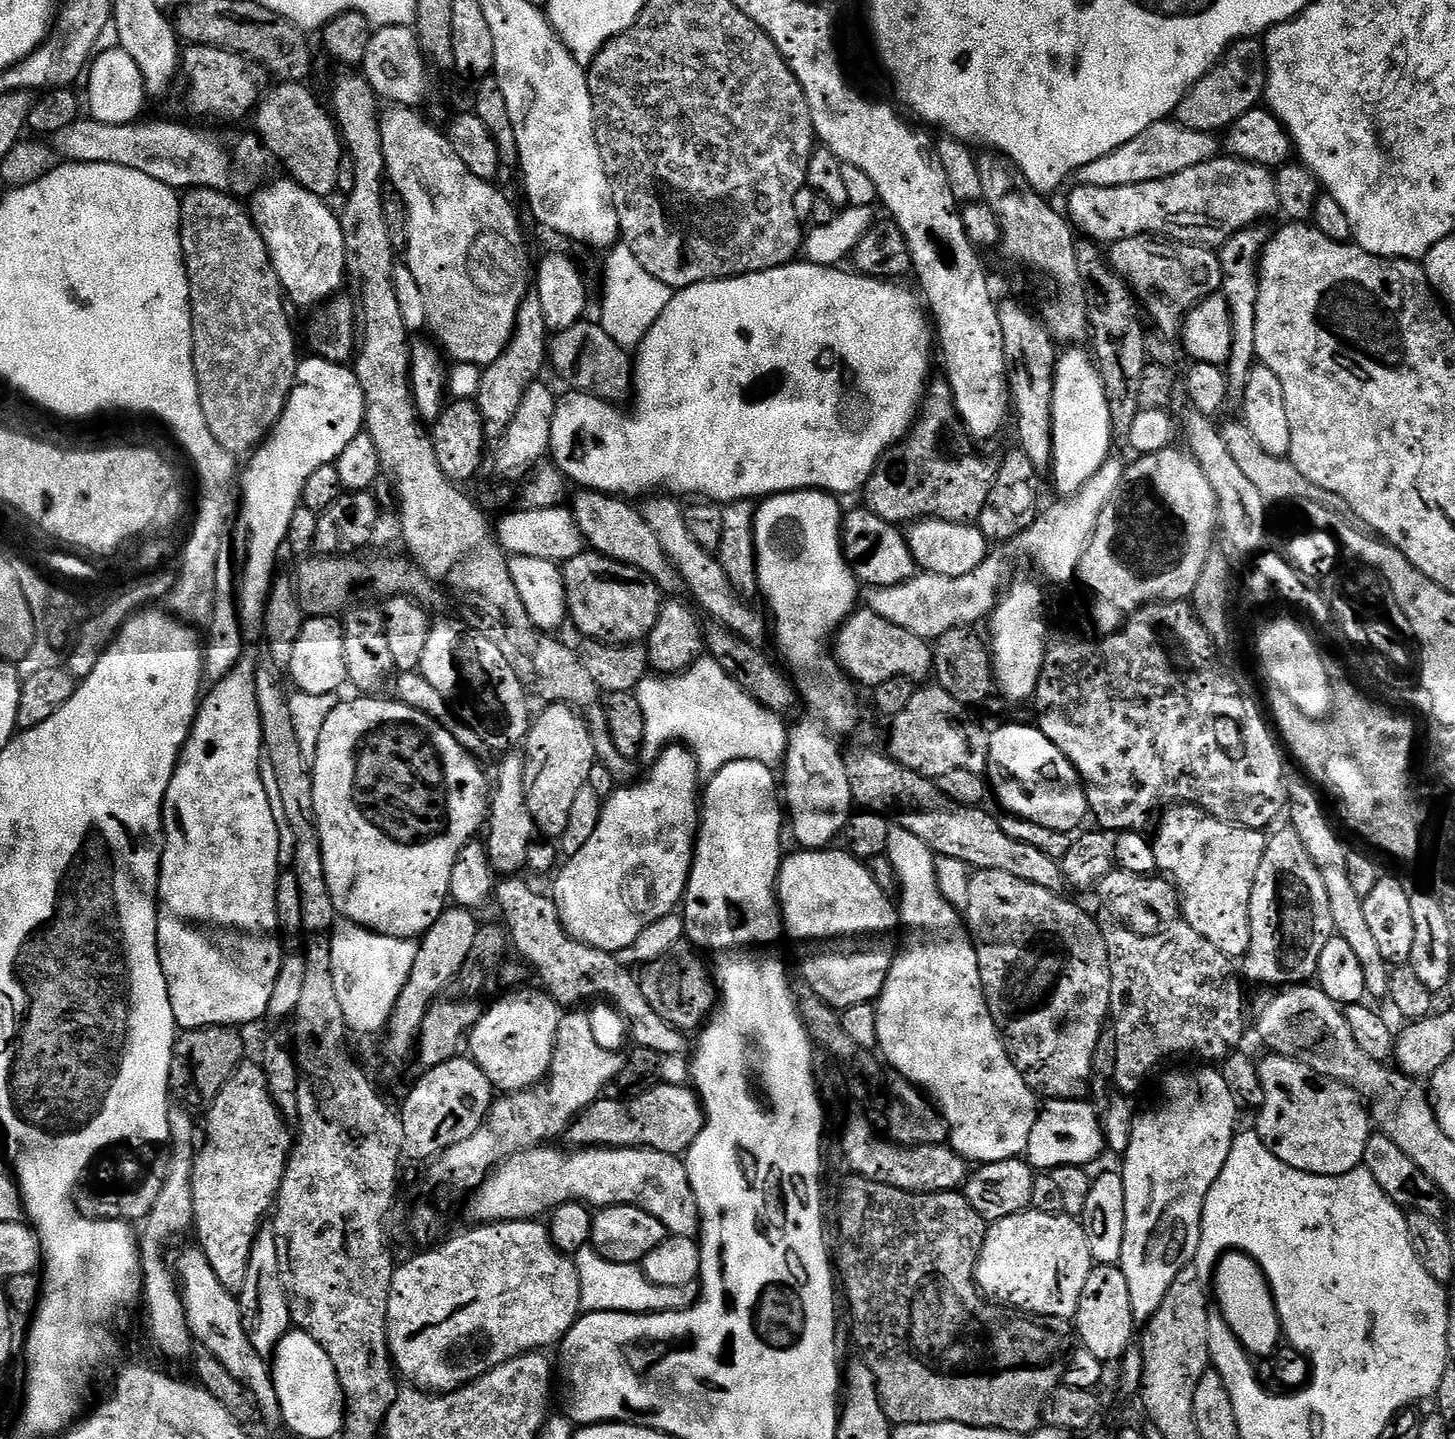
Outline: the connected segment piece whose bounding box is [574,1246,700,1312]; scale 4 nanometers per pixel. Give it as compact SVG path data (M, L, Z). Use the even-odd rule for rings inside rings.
M591 1246L574 1253L574 1259L576 1261L576 1269L578 1270L578 1278L580 1279L580 1306L584 1312L680 1312L683 1308L688 1308L691 1304L694 1304L696 1299L700 1296L700 1285L696 1280L686 1282L681 1288L678 1286L662 1286L661 1284L655 1284L648 1280L648 1275L644 1273L643 1267L635 1264L619 1264L618 1262L610 1262L606 1258L602 1258L598 1255L595 1248Z

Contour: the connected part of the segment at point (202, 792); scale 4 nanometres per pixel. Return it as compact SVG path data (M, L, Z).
M241 656L226 678L207 689L164 799L158 950L170 1006L180 1030L215 1024L241 1026L265 1019L274 982L278 982L282 959L282 940L276 927L276 880L282 871L278 862L278 822L274 822L270 798L266 786L262 786L260 762L266 749L256 697L258 664L250 656Z

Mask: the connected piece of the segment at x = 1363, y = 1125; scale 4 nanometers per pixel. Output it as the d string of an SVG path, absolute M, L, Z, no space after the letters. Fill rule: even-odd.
M1268 1054L1264 1061L1259 1061L1258 1067L1262 1095L1258 1101L1260 1113L1256 1116L1254 1130L1260 1135L1266 1150L1274 1154L1274 1158L1286 1162L1286 1166L1294 1166L1294 1170L1315 1176L1341 1176L1363 1165L1366 1142L1374 1128L1364 1101L1354 1090L1342 1086L1337 1080L1319 1076L1310 1070L1310 1066L1288 1056Z

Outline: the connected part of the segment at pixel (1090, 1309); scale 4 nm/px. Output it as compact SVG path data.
M1096 1264L1086 1286L1082 1289L1082 1298L1074 1317L1074 1332L1079 1343L1090 1354L1095 1354L1105 1362L1123 1361L1124 1356L1133 1347L1132 1311L1130 1310L1130 1290L1126 1286L1126 1274L1114 1264Z

